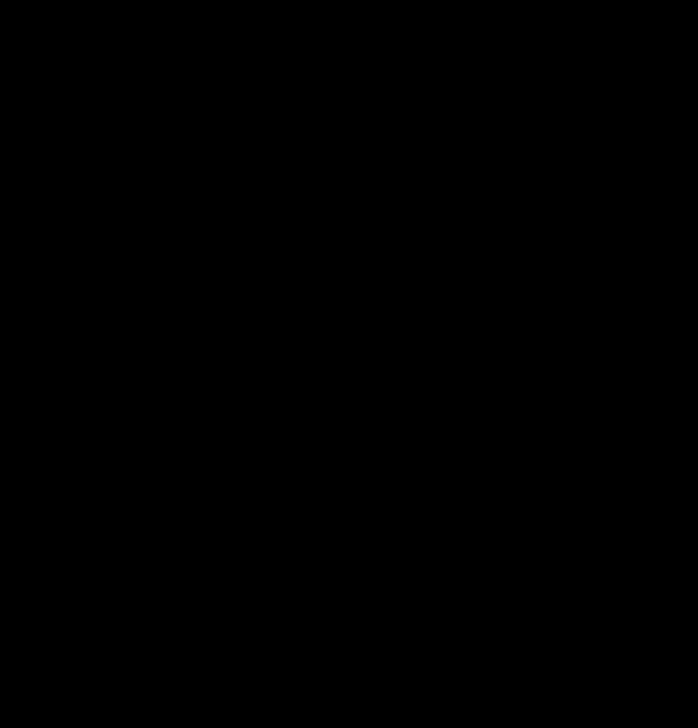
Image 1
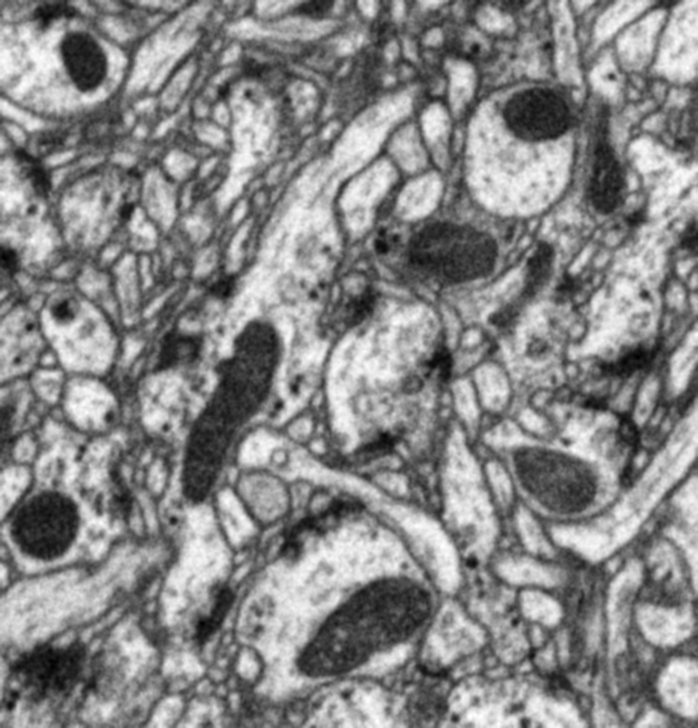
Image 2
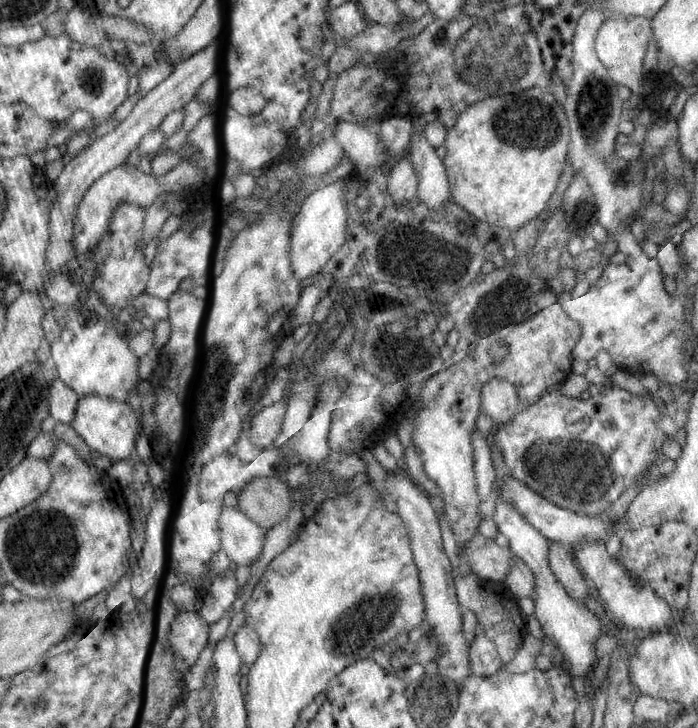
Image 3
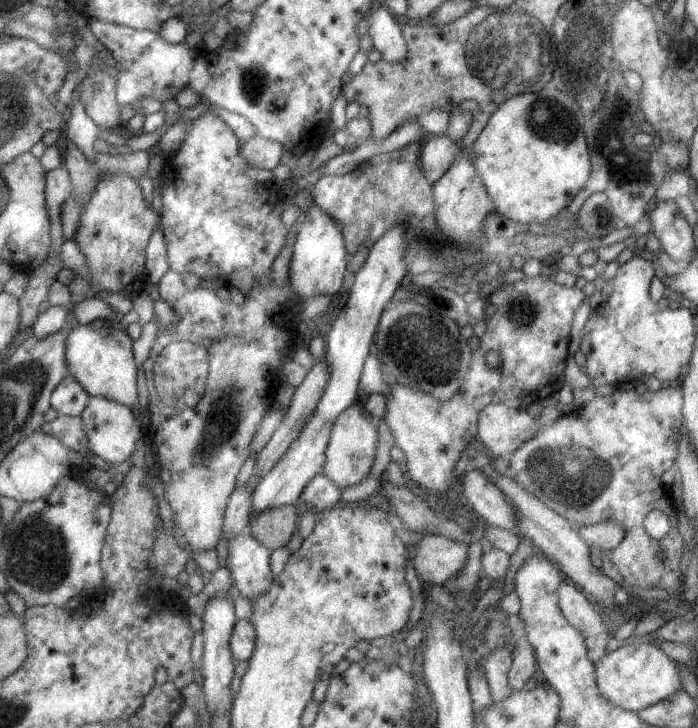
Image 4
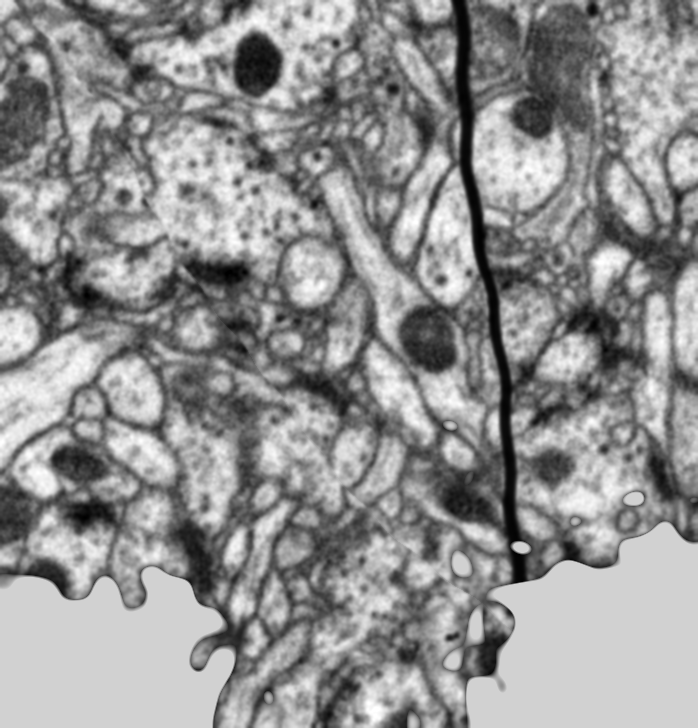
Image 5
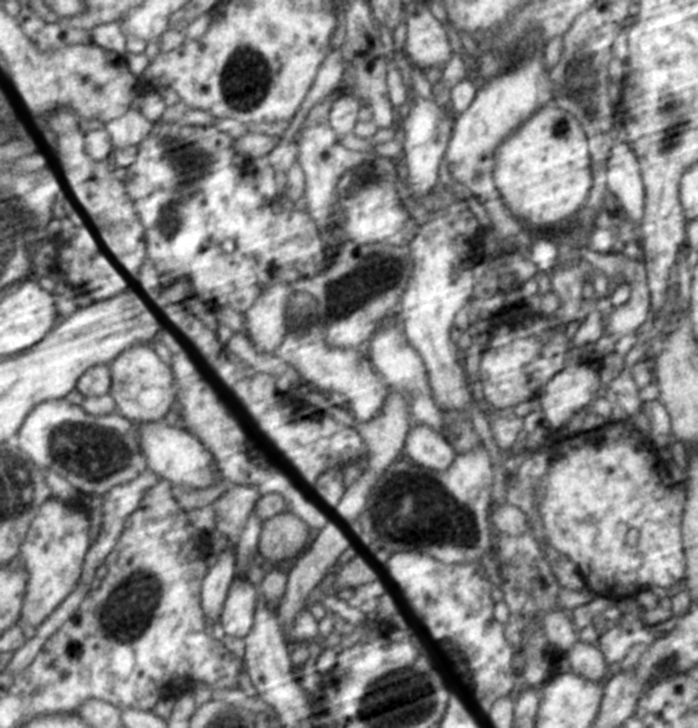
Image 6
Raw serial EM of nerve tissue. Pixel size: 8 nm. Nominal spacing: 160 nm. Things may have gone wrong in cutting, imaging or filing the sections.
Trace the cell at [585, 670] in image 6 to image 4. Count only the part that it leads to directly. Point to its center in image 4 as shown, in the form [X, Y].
[577, 610]

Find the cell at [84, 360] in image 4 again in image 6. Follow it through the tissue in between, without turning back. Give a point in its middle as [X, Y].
[143, 385]

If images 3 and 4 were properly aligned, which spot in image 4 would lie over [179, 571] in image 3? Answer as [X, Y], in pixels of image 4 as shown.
[182, 580]

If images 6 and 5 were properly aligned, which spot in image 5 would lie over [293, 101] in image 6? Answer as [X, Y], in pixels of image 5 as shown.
[302, 86]

